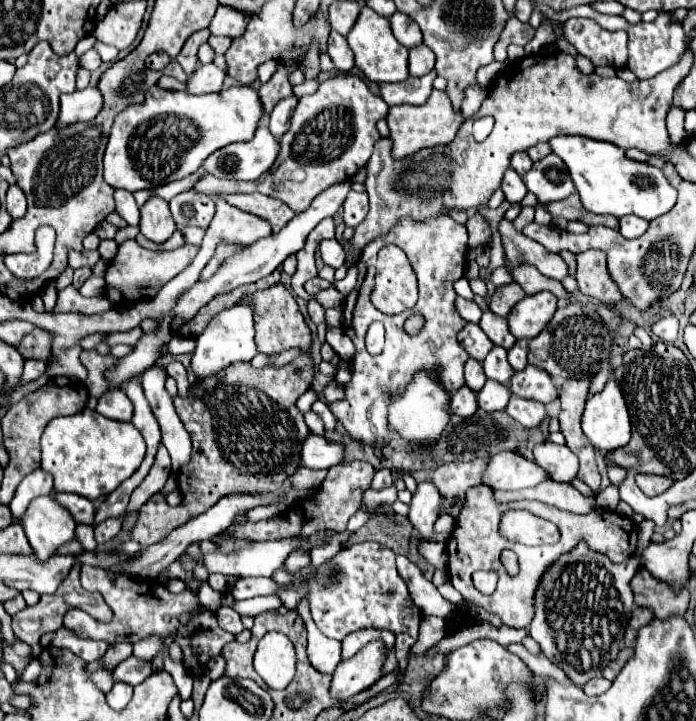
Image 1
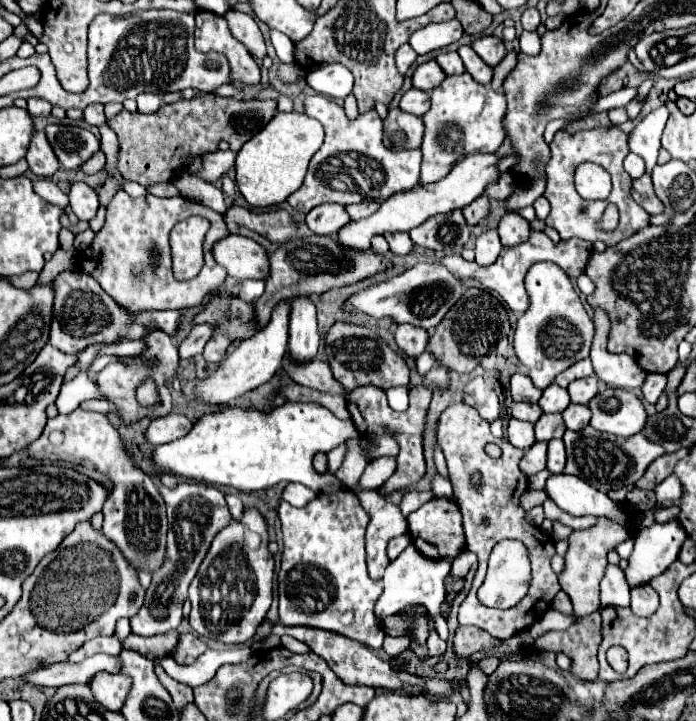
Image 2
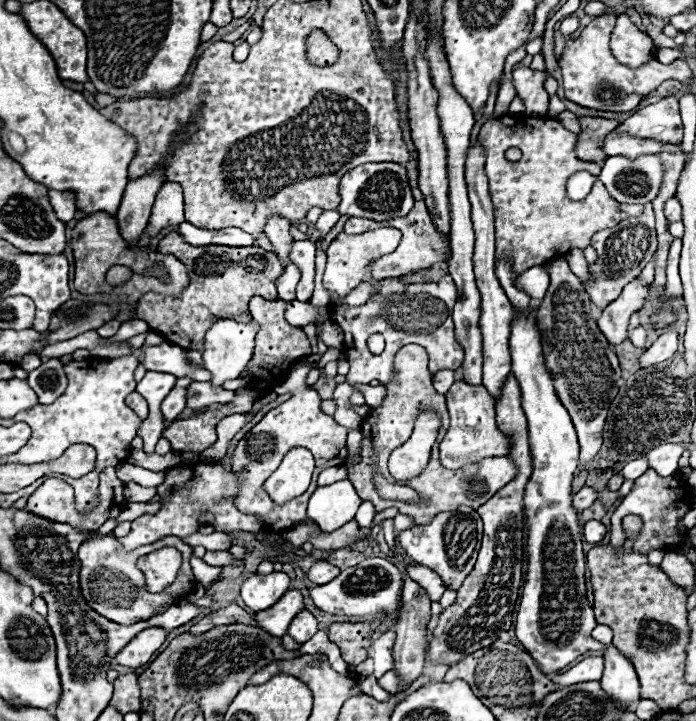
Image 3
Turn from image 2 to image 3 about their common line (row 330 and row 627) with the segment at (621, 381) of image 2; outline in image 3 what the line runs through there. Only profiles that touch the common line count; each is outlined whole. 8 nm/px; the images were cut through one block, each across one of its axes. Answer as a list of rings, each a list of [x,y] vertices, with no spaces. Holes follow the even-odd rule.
[[[596,626],[592,636],[606,646],[604,652],[604,676],[602,688],[614,702],[630,704],[640,700],[640,684],[632,662],[612,644],[612,630],[608,626]]]

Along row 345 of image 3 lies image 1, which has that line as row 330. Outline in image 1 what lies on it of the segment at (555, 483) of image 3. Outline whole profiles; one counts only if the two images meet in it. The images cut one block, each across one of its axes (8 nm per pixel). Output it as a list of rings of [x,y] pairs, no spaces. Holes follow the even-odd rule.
[[[540,292],[532,296],[524,296],[508,314],[510,332],[520,338],[534,338],[542,332],[542,328],[552,320],[556,312],[558,298],[552,292]]]

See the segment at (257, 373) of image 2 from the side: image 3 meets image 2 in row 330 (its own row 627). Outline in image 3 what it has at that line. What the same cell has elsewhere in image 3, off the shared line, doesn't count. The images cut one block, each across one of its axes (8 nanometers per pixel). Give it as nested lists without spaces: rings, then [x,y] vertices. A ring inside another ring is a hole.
[[[290,590],[284,594],[284,598],[280,598],[280,602],[276,602],[276,606],[258,612],[254,618],[256,618],[258,626],[264,628],[268,634],[284,636],[292,618],[300,610],[304,610],[304,598],[302,598],[300,590]]]

